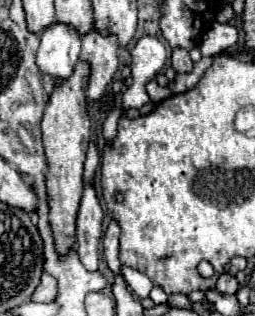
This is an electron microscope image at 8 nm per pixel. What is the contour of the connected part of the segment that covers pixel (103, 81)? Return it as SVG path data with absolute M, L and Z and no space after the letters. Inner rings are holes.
M95 30L83 36L79 60L89 62L89 86L85 90L87 102L103 100L107 86L119 68L117 50L119 46L115 36L101 36Z

